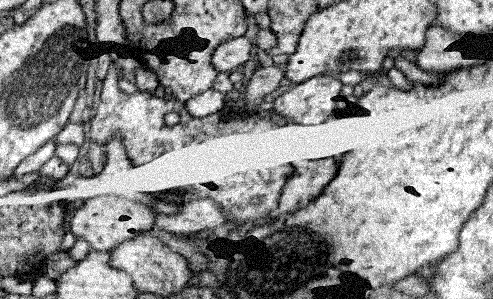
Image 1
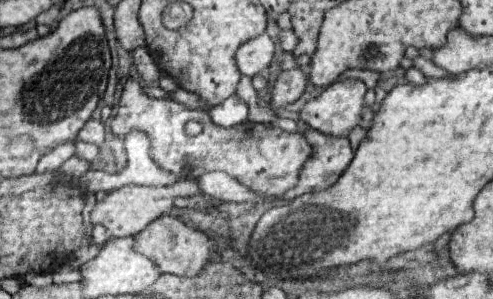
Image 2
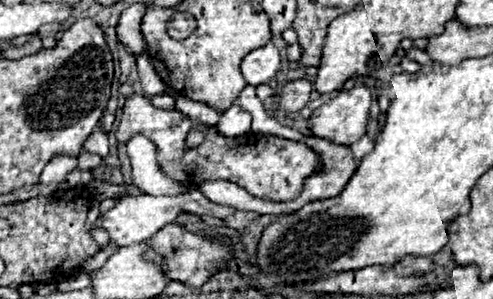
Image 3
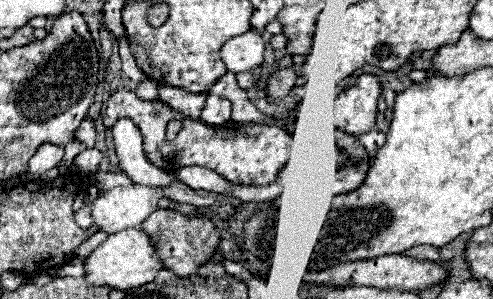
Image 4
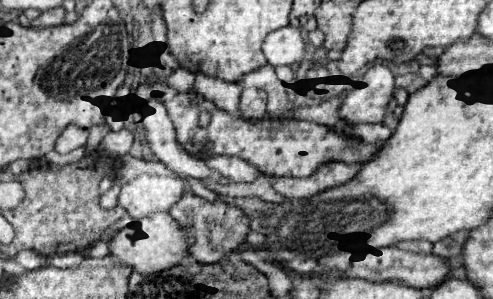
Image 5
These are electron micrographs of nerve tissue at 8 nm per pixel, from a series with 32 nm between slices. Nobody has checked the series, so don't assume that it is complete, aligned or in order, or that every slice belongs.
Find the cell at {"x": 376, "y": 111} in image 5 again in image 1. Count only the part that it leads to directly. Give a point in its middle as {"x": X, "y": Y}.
{"x": 309, "y": 103}

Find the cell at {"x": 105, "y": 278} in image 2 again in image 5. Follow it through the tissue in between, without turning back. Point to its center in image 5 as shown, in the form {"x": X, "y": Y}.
{"x": 151, "y": 246}

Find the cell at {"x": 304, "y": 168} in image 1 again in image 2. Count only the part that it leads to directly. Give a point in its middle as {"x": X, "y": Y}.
{"x": 331, "y": 157}

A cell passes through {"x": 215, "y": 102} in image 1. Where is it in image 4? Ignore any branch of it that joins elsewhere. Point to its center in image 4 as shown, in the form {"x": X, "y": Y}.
{"x": 217, "y": 112}

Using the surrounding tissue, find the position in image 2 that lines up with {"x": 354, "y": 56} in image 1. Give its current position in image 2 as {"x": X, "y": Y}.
{"x": 374, "y": 55}

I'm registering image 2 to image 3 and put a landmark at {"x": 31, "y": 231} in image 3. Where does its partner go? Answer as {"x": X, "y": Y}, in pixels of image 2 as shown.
{"x": 28, "y": 221}

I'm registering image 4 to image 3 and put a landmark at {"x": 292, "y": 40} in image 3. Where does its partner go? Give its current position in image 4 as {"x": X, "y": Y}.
{"x": 276, "y": 28}

